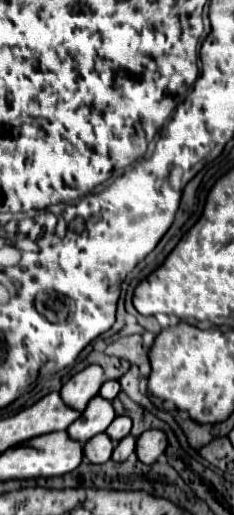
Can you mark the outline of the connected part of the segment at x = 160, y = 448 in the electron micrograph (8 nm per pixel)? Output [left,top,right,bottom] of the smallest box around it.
[136,430,166,464]

